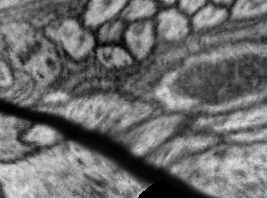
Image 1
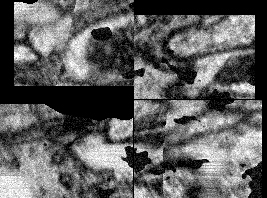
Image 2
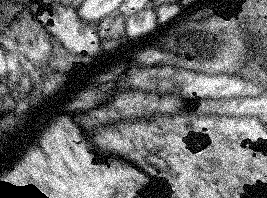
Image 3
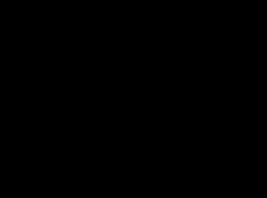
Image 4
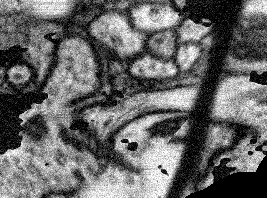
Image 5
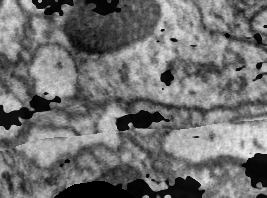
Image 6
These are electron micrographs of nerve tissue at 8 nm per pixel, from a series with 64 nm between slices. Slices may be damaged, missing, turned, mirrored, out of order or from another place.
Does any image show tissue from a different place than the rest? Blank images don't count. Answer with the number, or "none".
6

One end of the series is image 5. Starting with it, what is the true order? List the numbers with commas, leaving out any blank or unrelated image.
5, 2, 1, 3

